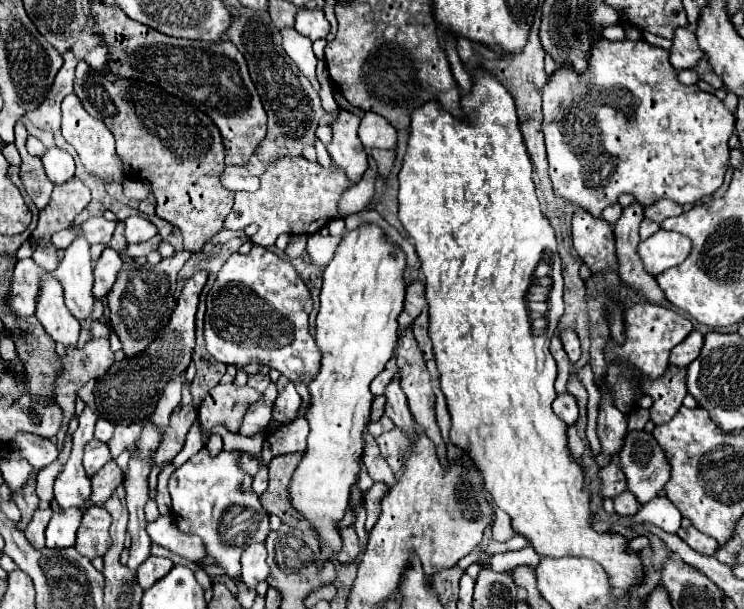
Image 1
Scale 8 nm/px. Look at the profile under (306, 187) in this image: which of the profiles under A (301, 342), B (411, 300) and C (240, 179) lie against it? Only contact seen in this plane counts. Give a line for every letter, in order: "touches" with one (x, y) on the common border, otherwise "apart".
A: touches (260, 245)
B: apart
C: touches (251, 191)

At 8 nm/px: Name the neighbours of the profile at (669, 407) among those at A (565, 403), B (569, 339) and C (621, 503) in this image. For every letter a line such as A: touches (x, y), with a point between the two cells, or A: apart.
A: apart
B: apart
C: apart

